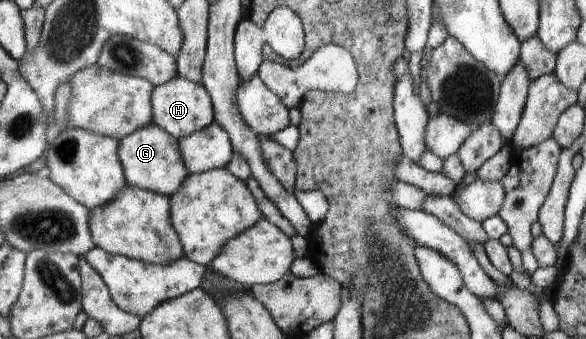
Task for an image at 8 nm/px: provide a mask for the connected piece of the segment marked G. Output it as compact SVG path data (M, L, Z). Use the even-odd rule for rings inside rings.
M151 123L118 141L117 156L128 184L152 190L165 196L176 193L188 173L180 157L179 143L175 137Z

